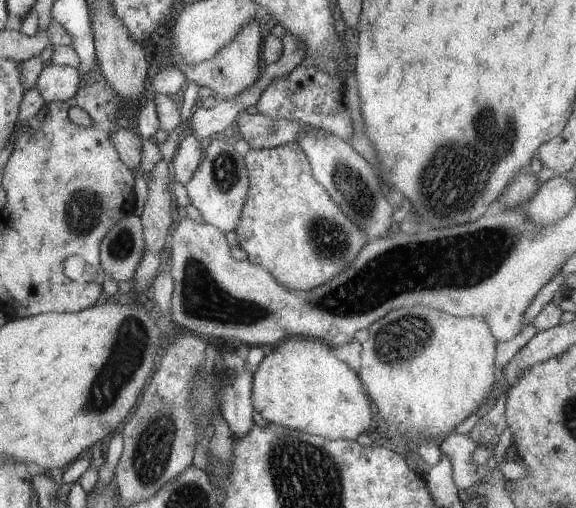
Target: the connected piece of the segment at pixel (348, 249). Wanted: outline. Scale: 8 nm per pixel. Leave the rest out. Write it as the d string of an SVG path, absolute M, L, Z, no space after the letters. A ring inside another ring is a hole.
M295 141L266 149L249 149L244 155L243 160L248 174L248 187L234 232L238 246L247 254L246 260L251 264L263 267L276 280L278 285L284 286L292 291L309 292L312 288L318 287L320 284L327 282L329 278L333 278L333 276L339 274L355 258L355 255L367 242L367 235L363 229L356 227L343 214L343 211L333 202L333 199L327 194L327 191L313 178L308 158L305 156L303 149Z

